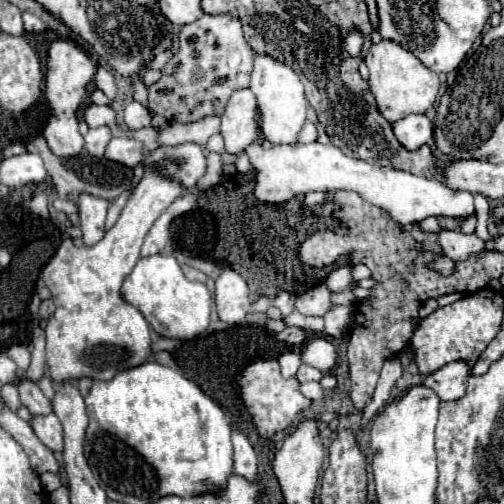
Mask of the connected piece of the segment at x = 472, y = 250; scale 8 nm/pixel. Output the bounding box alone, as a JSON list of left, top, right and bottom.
[437,230,485,262]

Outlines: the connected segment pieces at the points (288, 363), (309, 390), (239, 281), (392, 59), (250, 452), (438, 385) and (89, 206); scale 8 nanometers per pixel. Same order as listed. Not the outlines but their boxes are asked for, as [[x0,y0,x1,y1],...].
[[279,350,301,378],[301,382,325,400],[215,268,249,326],[363,40,439,124],[233,430,257,480],[421,360,471,400],[79,194,111,246]]

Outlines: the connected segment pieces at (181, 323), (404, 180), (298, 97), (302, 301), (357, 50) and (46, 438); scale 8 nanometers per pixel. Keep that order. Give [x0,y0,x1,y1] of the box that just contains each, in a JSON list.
[[123,254,211,340],[247,142,475,226],[251,56,307,144],[295,284,333,316],[345,28,363,56],[31,412,63,452]]

